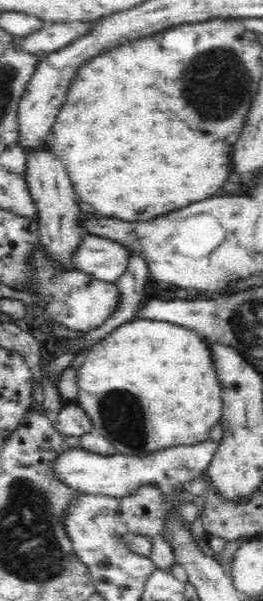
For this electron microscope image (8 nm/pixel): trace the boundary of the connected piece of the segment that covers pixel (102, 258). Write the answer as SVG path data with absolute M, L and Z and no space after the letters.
M86 233L79 251L75 253L77 271L95 280L116 284L127 271L131 248L105 237Z

